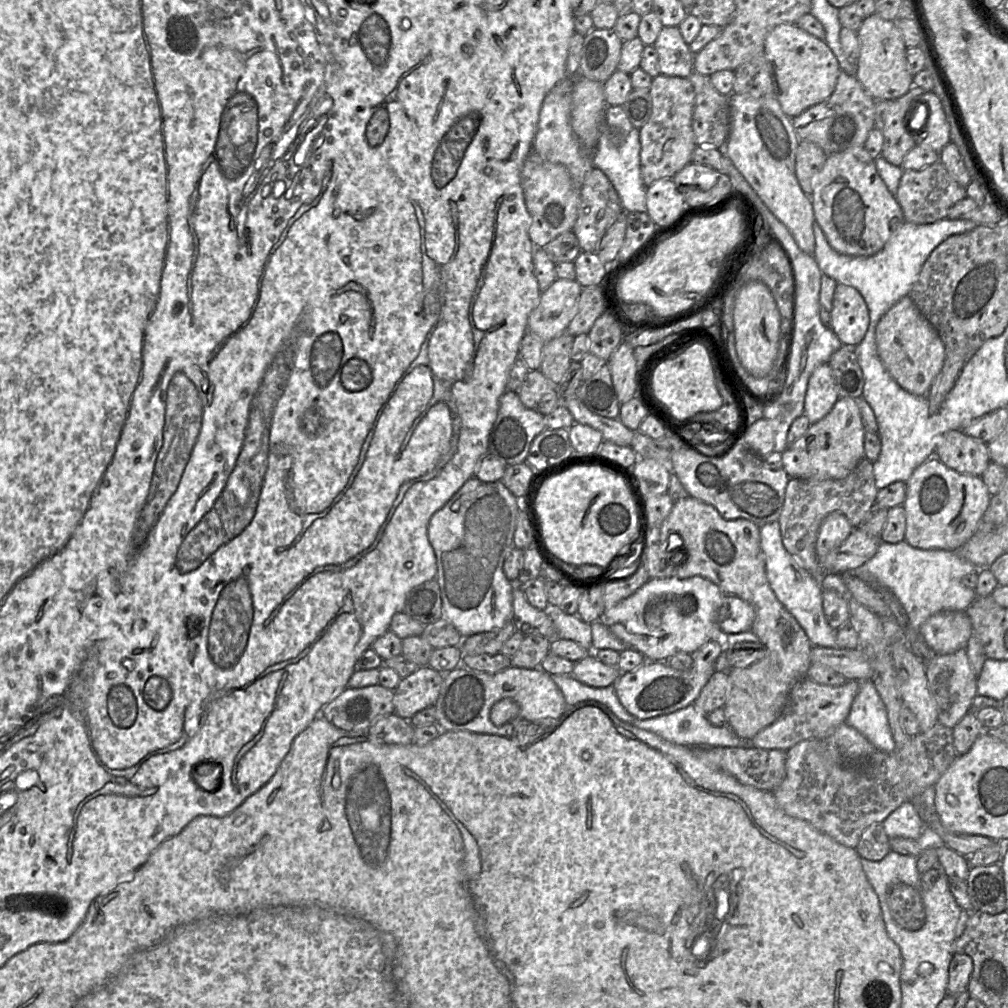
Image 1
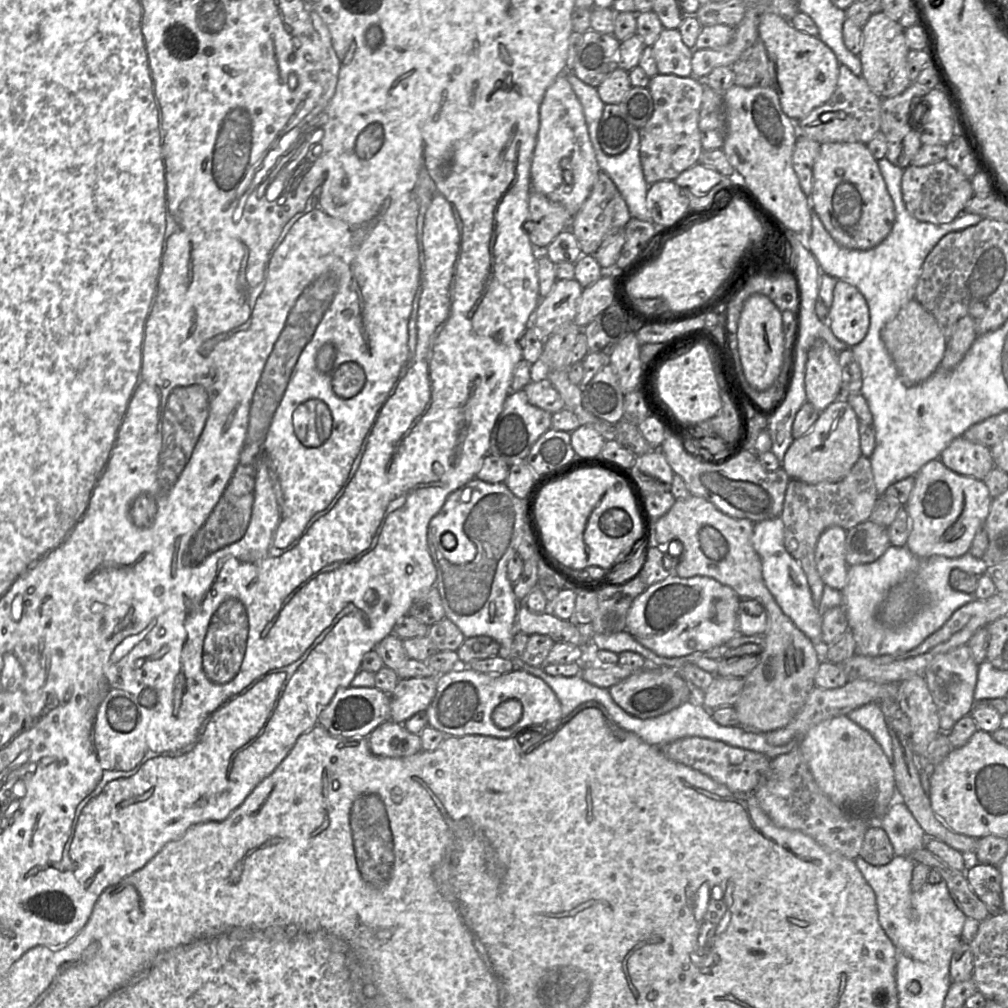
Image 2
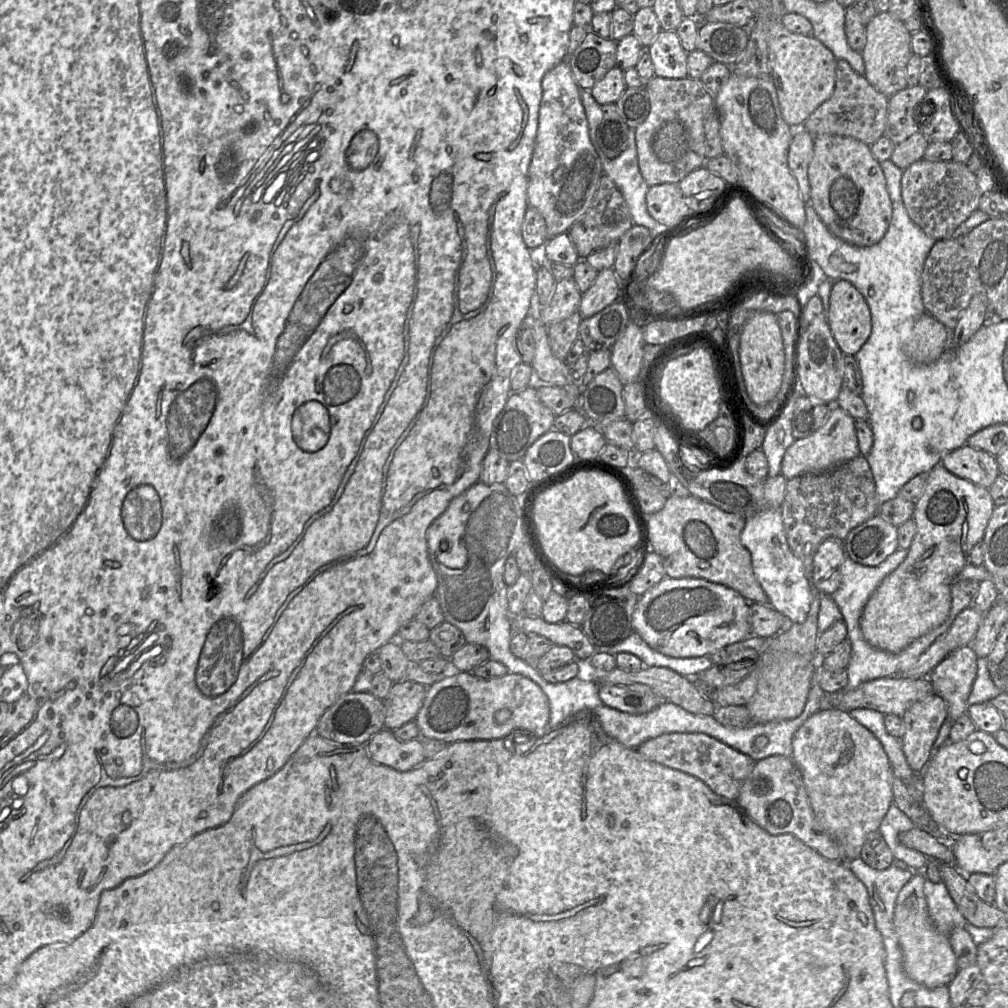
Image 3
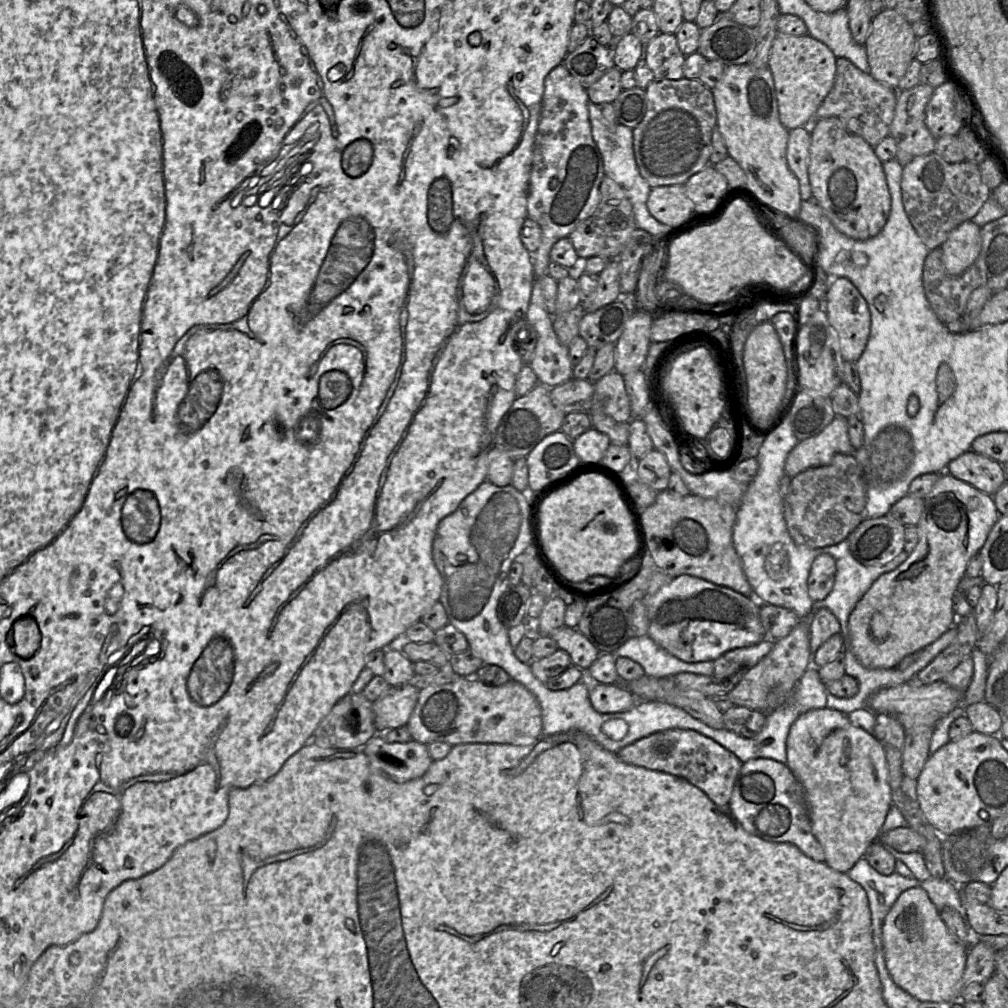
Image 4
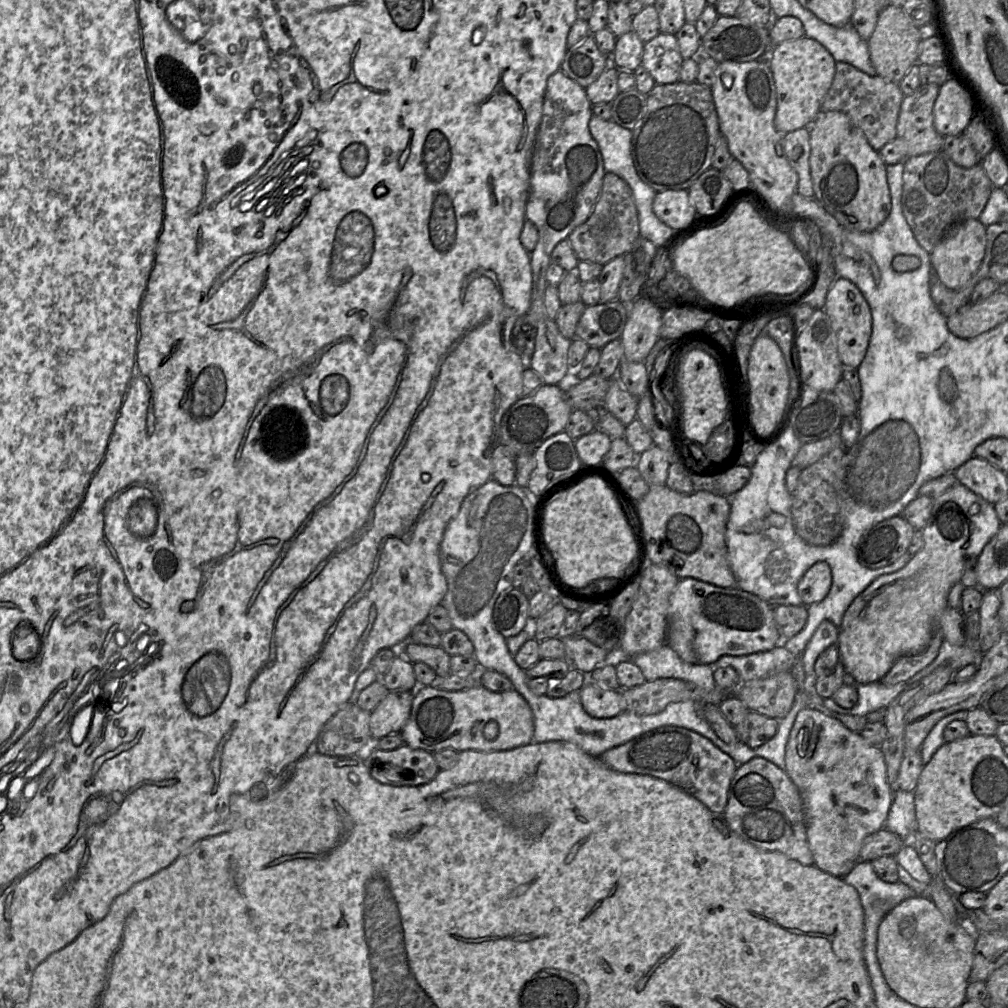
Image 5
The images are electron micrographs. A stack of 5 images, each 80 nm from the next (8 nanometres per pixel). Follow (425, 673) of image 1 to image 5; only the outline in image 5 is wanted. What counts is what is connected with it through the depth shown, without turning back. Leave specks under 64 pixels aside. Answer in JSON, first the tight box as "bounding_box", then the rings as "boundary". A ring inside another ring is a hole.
{"bounding_box":[369,691,415,740],"boundary":[[[388,691],[381,702],[370,712],[369,727],[372,740],[400,732],[407,722],[415,691]]]}

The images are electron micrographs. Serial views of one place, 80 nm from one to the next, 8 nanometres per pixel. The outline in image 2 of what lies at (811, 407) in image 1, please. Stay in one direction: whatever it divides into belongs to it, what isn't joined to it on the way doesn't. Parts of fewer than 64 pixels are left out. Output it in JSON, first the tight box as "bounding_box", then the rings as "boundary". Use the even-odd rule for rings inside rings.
{"bounding_box":[804,339,842,412],"boundary":[[[816,339],[808,351],[804,376],[806,401],[818,412],[842,397],[838,354],[823,339]]]}

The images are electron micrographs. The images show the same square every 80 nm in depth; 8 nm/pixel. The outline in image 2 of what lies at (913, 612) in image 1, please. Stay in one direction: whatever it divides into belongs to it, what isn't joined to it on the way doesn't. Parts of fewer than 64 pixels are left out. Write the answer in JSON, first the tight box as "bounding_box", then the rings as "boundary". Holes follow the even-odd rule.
{"bounding_box":[841,545,988,657],"boundary":[[[890,545],[886,552],[872,563],[849,566],[847,584],[841,594],[848,628],[852,631],[856,643],[855,654],[877,657],[908,652],[938,631],[959,608],[976,600],[974,594],[952,588],[950,574],[954,569],[981,576],[986,573],[988,566],[983,558],[976,558],[970,552],[958,558],[937,555],[920,559],[912,554],[907,546],[894,545]],[[907,580],[912,580],[920,592],[920,611],[901,626],[884,625],[879,620],[880,607],[890,589]]]}

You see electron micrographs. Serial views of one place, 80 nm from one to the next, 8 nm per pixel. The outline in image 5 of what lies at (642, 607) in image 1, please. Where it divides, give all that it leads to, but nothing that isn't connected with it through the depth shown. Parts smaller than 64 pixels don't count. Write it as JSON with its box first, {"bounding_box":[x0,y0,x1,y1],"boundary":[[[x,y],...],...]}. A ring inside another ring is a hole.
{"bounding_box":[666,577,782,665],"boundary":[[[688,577],[679,580],[670,596],[666,644],[688,663],[713,665],[725,655],[743,656],[772,650],[782,640],[773,606],[750,592],[738,588],[722,588]]]}

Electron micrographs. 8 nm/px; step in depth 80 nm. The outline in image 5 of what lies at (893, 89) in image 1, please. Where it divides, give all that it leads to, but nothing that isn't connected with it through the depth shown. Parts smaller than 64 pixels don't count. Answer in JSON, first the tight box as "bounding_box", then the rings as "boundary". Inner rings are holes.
{"bounding_box":[868,5,921,83],"boundary":[[[887,5],[880,11],[875,29],[868,39],[870,60],[878,76],[897,83],[917,63],[921,38],[917,28],[901,7]]]}

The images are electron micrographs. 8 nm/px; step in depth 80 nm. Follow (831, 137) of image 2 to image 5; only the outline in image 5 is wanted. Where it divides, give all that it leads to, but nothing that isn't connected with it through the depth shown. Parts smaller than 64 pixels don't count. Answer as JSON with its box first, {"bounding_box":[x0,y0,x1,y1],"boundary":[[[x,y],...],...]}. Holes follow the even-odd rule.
{"bounding_box":[821,62,904,151],"boundary":[[[836,62],[835,75],[821,111],[840,111],[865,134],[876,151],[897,137],[896,125],[904,95],[897,83],[876,75],[869,76],[846,62]]]}

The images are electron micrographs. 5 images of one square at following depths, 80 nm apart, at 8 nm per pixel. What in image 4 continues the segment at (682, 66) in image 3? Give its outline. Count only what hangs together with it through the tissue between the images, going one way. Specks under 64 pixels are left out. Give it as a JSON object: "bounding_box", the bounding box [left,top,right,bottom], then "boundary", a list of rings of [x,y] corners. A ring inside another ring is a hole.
{"bounding_box":[643,32,686,80],"boundary":[[[660,32],[645,45],[643,58],[653,72],[654,80],[684,78],[686,56],[678,47],[676,33]]]}

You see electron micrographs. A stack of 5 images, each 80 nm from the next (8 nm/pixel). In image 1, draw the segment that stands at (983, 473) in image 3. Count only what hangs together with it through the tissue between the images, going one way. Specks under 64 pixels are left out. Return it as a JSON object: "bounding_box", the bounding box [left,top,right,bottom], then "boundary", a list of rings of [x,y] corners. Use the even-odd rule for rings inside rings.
{"bounding_box":[934,430,991,477],"boundary":[[[962,430],[947,432],[937,445],[934,456],[948,468],[955,470],[958,473],[979,477],[983,475],[991,462],[988,444],[966,435]]]}

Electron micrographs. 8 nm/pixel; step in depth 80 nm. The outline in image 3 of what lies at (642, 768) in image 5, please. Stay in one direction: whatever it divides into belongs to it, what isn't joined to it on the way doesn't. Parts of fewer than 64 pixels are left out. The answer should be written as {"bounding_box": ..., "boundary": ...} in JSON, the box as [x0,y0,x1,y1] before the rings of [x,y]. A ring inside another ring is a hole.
{"bounding_box":[636,733,755,800],"boundary":[[[669,733],[649,739],[636,748],[646,760],[684,772],[705,783],[715,794],[736,800],[740,789],[750,776],[755,761],[703,733]]]}

